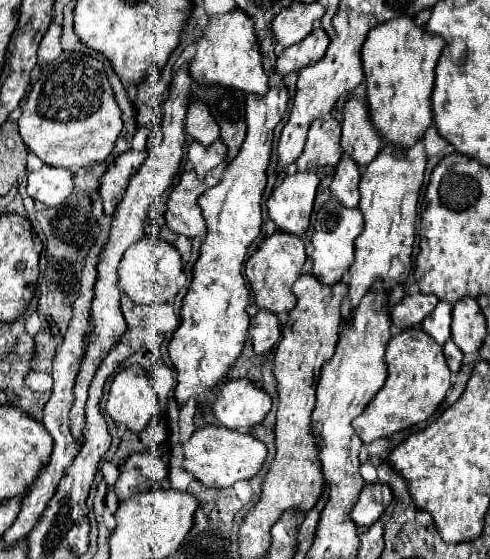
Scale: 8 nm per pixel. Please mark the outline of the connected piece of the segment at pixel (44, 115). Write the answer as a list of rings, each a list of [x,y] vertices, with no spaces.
[[[62,52],[42,68],[18,126],[26,148],[44,164],[76,170],[104,162],[122,132],[122,112],[108,84],[104,62],[78,52]]]

